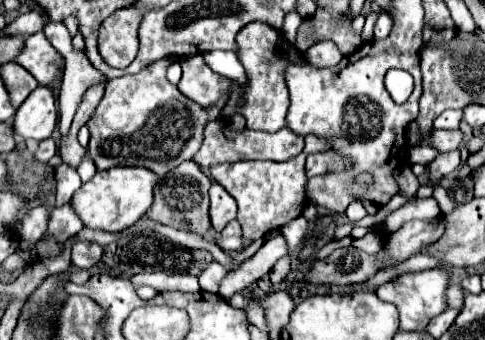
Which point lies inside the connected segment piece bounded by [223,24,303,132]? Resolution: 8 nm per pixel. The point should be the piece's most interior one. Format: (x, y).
(264, 53)

